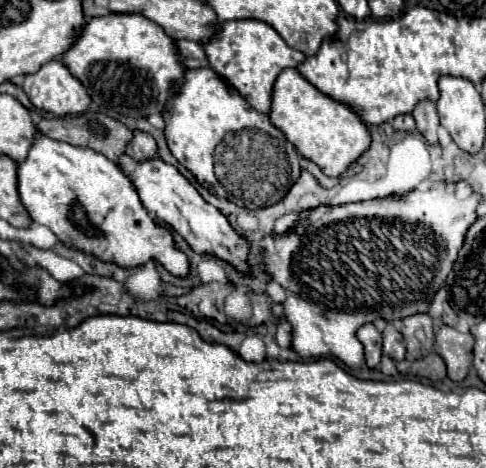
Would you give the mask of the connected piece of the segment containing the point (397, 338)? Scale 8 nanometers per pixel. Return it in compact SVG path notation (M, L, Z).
M388 323L386 329L382 331L382 337L384 337L384 349L382 349L384 355L392 357L394 361L402 361L404 355L406 355L402 333L392 323Z

